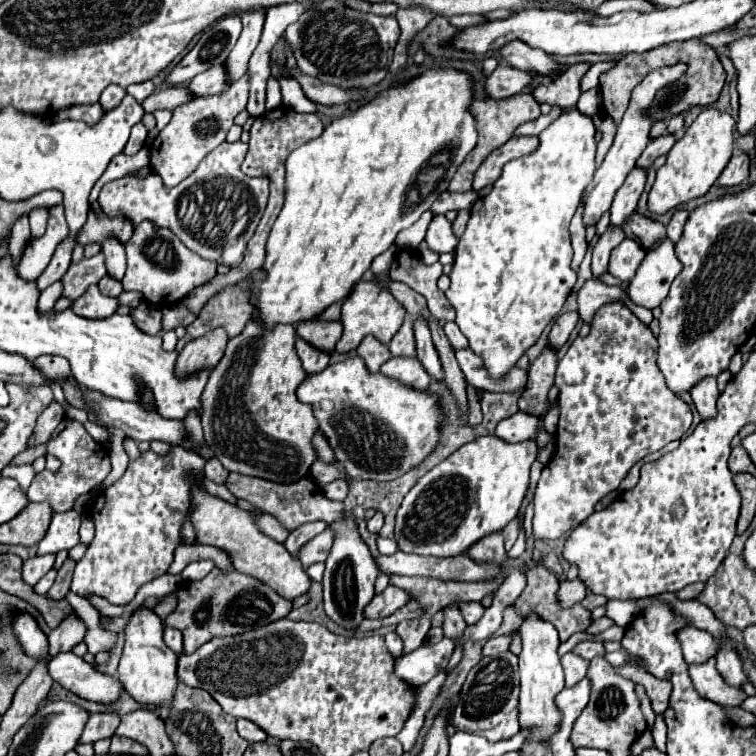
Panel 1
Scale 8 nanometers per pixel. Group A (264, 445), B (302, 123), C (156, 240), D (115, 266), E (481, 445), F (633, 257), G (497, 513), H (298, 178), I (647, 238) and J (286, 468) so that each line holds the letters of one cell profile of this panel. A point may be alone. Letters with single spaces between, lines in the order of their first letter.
A J
B
C
D
E G
F
H
I

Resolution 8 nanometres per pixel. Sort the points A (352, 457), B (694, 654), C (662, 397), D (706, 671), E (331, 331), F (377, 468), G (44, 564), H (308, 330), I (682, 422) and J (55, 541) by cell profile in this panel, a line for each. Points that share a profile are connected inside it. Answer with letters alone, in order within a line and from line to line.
A F
B
C I
D
E H
G
J

